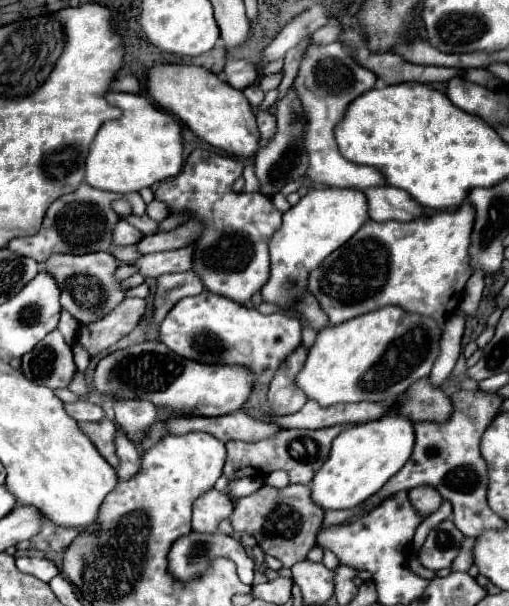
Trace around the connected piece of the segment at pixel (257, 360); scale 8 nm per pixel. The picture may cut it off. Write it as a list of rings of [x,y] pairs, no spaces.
[[[205,290],[197,296],[189,296],[189,298],[179,300],[171,308],[171,312],[161,322],[159,340],[163,344],[167,344],[173,352],[177,352],[179,356],[201,362],[201,364],[243,366],[255,376],[255,388],[259,388],[259,386],[269,386],[281,360],[285,360],[285,356],[289,356],[289,352],[293,352],[293,348],[301,346],[301,322],[297,318],[283,314],[283,312],[275,312],[275,314],[267,316],[255,308],[239,306],[237,302],[233,302],[221,294],[213,294],[213,292]]]

